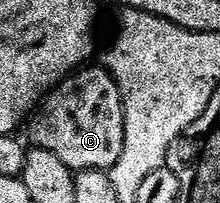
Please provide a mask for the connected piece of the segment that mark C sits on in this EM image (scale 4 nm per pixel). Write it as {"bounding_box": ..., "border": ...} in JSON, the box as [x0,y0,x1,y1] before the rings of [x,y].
{"bounding_box":[30,65,125,173],"border":[[[87,65],[58,83],[30,116],[31,147],[49,149],[72,173],[110,172],[125,149],[123,98],[115,78],[102,66]]]}

